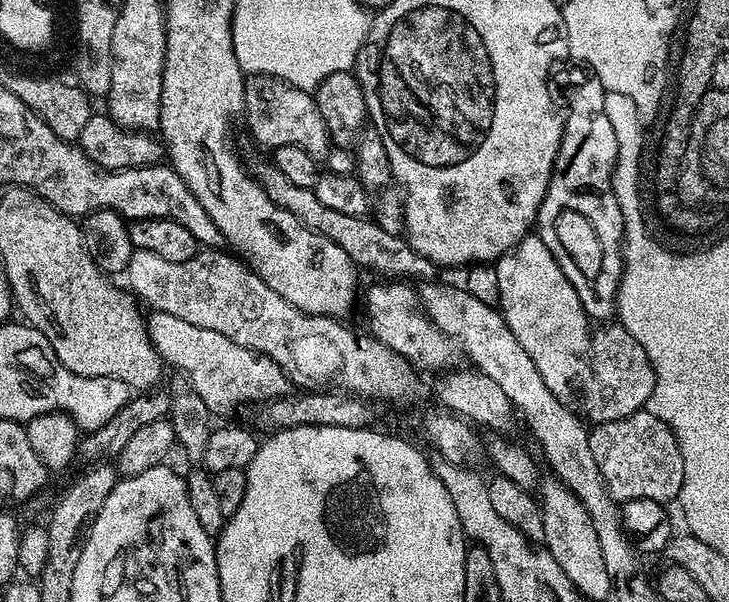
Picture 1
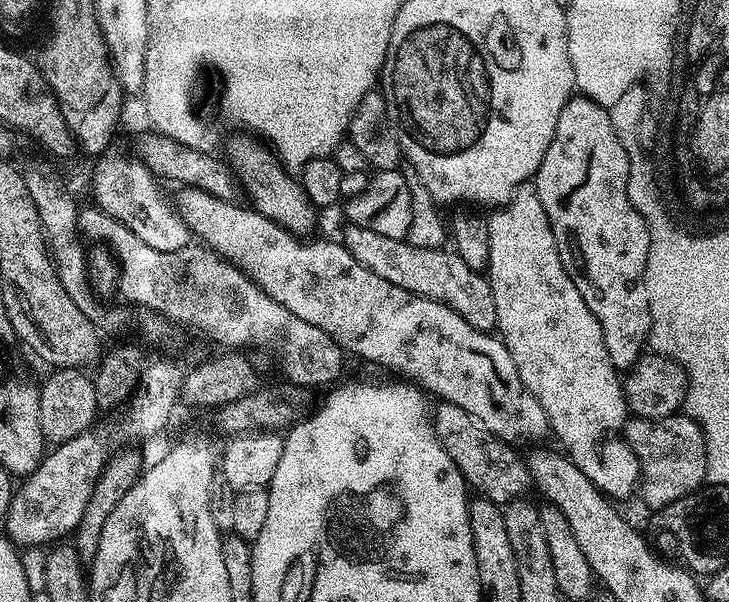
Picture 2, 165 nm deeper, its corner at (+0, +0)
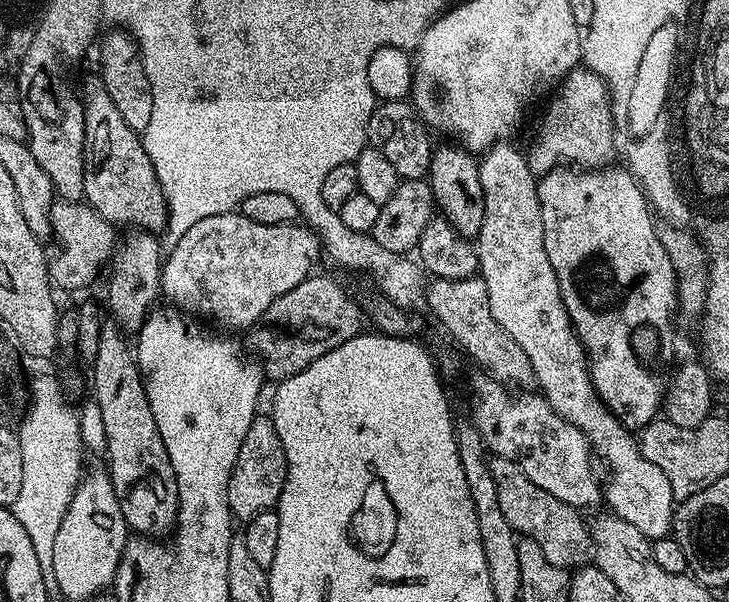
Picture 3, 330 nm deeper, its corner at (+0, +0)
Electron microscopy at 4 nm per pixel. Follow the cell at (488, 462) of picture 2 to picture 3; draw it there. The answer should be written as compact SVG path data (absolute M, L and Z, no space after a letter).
M493 455L488 461L490 474L494 478L494 486L498 489L498 506L502 506L502 514L506 514L506 522L521 537L529 536L535 547L542 550L548 562L565 570L584 566L590 560L590 528L580 518L581 513L571 504L554 498L526 476L523 470L502 456Z

